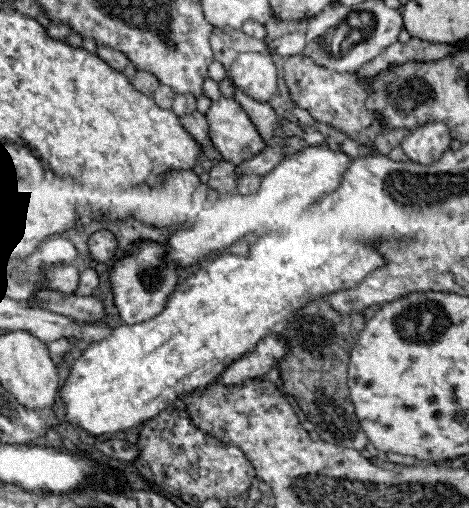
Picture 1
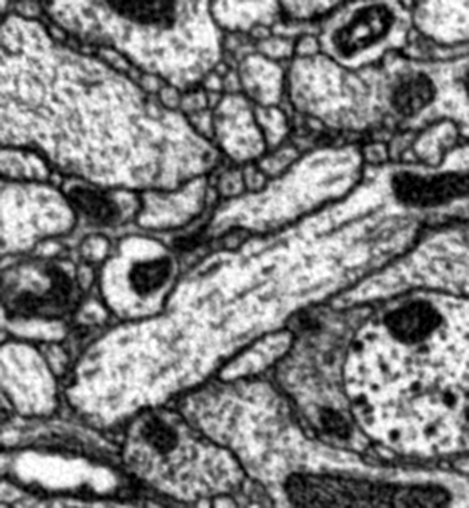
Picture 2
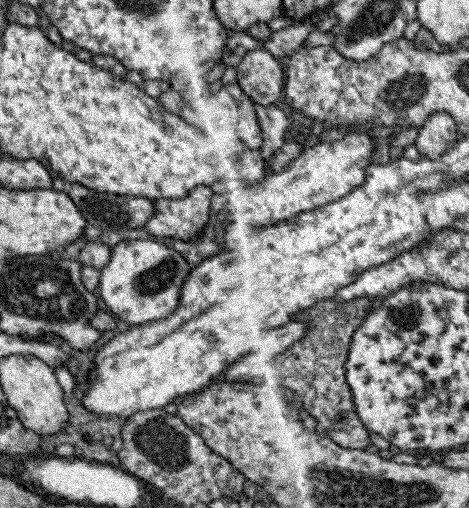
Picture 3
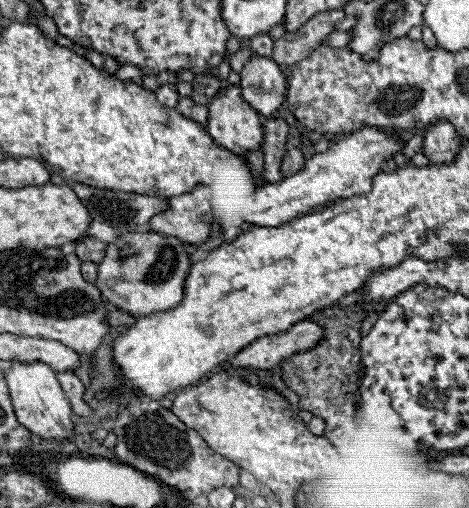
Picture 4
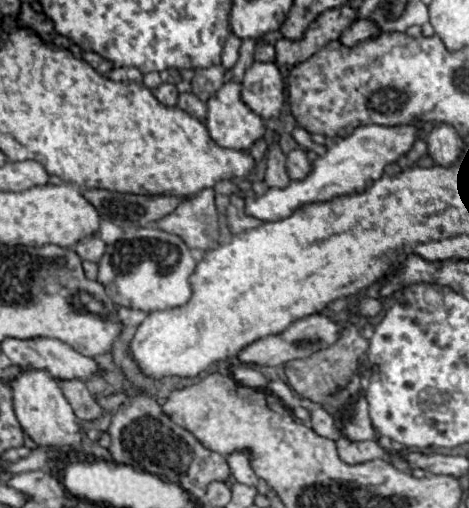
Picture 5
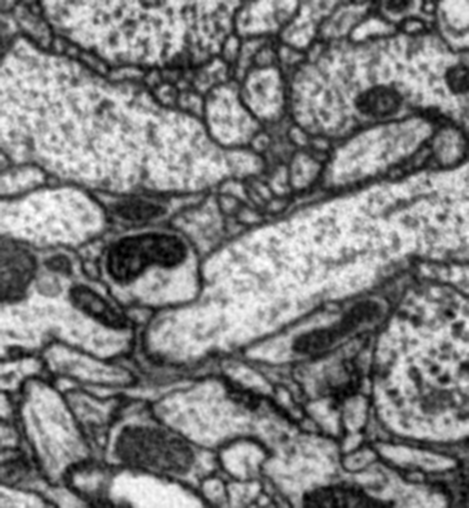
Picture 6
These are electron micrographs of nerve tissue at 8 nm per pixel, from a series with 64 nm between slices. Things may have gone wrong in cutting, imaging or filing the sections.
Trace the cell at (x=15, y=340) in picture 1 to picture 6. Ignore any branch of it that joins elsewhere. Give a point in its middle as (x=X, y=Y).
(x=59, y=443)

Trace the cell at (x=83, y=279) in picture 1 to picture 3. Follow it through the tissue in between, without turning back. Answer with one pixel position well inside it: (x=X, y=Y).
(x=91, y=278)

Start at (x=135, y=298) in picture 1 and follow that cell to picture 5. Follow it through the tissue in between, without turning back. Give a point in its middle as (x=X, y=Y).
(x=148, y=270)

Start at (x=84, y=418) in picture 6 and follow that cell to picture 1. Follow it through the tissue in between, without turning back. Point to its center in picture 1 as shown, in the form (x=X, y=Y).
(x=58, y=349)

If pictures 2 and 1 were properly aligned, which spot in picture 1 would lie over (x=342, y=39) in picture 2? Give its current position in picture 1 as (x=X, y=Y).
(x=335, y=38)

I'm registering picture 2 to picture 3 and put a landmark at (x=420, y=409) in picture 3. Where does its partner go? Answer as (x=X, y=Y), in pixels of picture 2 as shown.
(x=422, y=414)

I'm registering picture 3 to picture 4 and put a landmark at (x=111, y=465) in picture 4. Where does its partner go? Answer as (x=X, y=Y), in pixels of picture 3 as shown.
(x=113, y=470)

